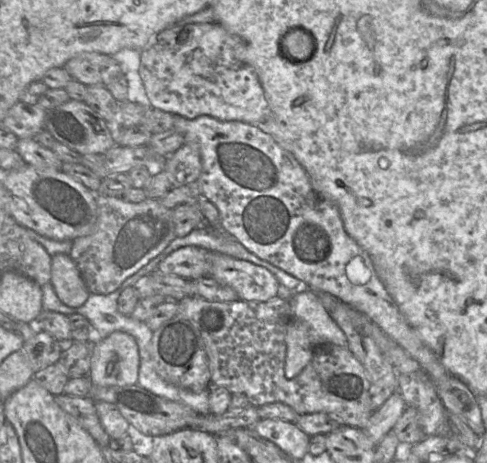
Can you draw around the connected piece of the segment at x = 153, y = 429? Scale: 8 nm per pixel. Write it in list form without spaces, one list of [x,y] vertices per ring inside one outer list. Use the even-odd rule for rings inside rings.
[[[137,383],[126,386],[103,387],[91,385],[87,396],[95,402],[108,402],[115,405],[127,422],[147,437],[167,435],[189,428],[198,413],[189,406],[153,394]]]

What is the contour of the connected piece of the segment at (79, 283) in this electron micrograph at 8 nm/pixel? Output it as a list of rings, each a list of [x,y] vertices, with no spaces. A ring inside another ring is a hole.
[[[70,255],[51,256],[51,284],[58,298],[69,307],[82,306],[90,292]]]

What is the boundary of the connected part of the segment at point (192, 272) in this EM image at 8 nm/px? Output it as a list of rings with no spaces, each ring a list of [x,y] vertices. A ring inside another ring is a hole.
[[[196,246],[179,248],[166,256],[158,265],[164,274],[197,280],[207,275],[206,249]]]

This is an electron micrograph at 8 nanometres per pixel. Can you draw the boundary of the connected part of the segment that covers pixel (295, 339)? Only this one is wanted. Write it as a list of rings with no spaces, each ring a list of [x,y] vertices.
[[[302,286],[295,290],[294,295],[288,300],[291,319],[286,329],[286,358],[284,373],[287,379],[296,377],[310,362],[314,349],[325,344],[333,344],[340,347],[348,347],[348,341],[344,332],[338,327],[334,320],[321,303],[318,294]]]

